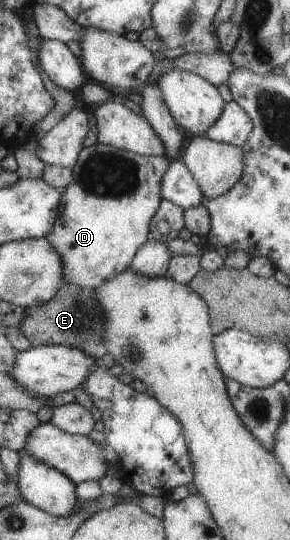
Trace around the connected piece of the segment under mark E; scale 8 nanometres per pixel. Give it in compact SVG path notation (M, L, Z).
M65 281L51 301L26 309L20 330L33 346L71 346L86 351L100 362L101 355L105 355L105 313L94 293L92 287L79 287Z

